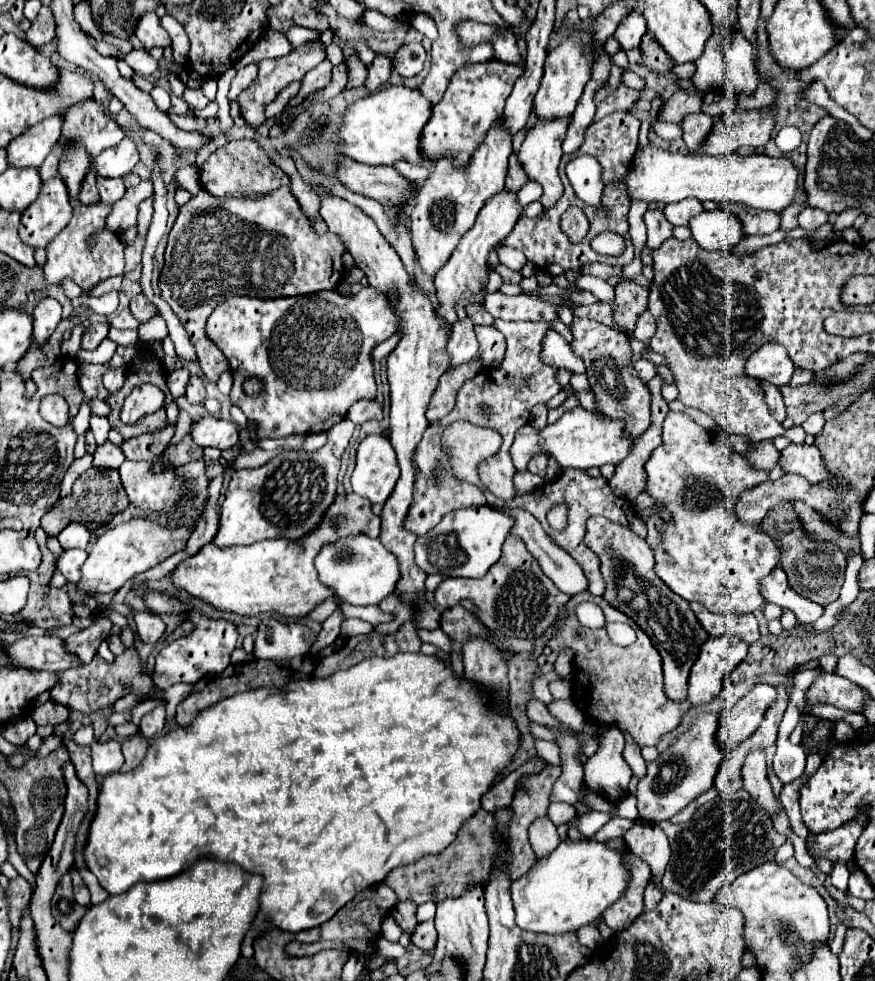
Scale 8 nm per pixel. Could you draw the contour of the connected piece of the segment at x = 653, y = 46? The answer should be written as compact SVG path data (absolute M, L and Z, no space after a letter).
M647 34L641 42L641 50L645 54L645 66L657 74L669 74L669 66L673 66L673 60L657 46L657 42Z

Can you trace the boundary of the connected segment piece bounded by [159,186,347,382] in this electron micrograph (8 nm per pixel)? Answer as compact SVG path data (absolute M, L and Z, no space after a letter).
M289 186L273 190L261 196L243 196L235 198L229 194L229 200L217 198L203 188L179 208L179 216L169 232L169 242L165 250L165 268L159 278L161 298L171 306L181 324L185 326L189 340L197 352L199 366L209 382L217 382L219 374L229 370L227 358L221 350L207 338L205 326L207 318L219 302L225 302L231 296L257 296L257 298L281 298L281 296L301 296L321 290L335 290L345 276L343 254L345 244L333 232L317 234L313 222L301 210L301 204L293 196Z

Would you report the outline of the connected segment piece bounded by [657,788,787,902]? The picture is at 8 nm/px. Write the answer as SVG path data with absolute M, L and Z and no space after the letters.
M743 788L733 794L719 794L713 802L699 806L695 816L685 824L657 822L657 826L667 834L671 844L671 860L661 878L663 890L699 902L711 902L725 880L735 880L737 876L771 862L779 846L787 840L773 828L769 816Z

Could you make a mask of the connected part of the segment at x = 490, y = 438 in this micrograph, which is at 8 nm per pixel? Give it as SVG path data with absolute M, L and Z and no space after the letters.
M453 422L443 432L443 442L451 448L451 464L457 478L479 486L477 464L493 456L497 448L501 448L501 436L493 428L479 428L469 430L473 424L469 422Z

